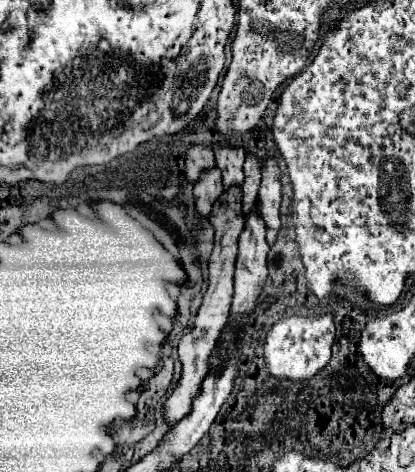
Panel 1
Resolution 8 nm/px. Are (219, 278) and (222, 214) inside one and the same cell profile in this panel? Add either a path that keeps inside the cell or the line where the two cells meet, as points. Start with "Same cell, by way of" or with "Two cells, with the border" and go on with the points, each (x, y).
Same cell, by way of (217, 246)

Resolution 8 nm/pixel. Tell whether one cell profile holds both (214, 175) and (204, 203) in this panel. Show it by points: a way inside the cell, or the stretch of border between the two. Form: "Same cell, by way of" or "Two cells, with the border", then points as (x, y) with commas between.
Same cell, by way of (203, 189)

